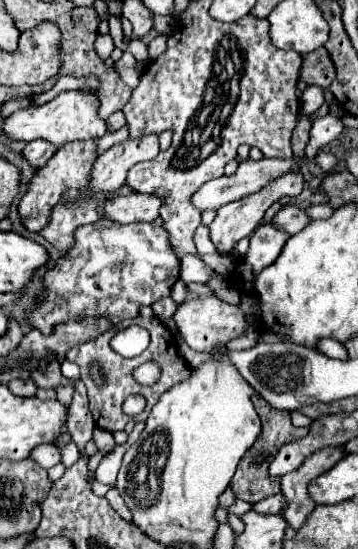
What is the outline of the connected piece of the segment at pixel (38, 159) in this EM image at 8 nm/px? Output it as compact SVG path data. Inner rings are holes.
M33 140L31 144L27 144L21 152L21 156L29 162L29 166L33 170L41 168L43 164L47 164L47 160L53 156L55 148L51 148L51 144L47 144L45 140Z

